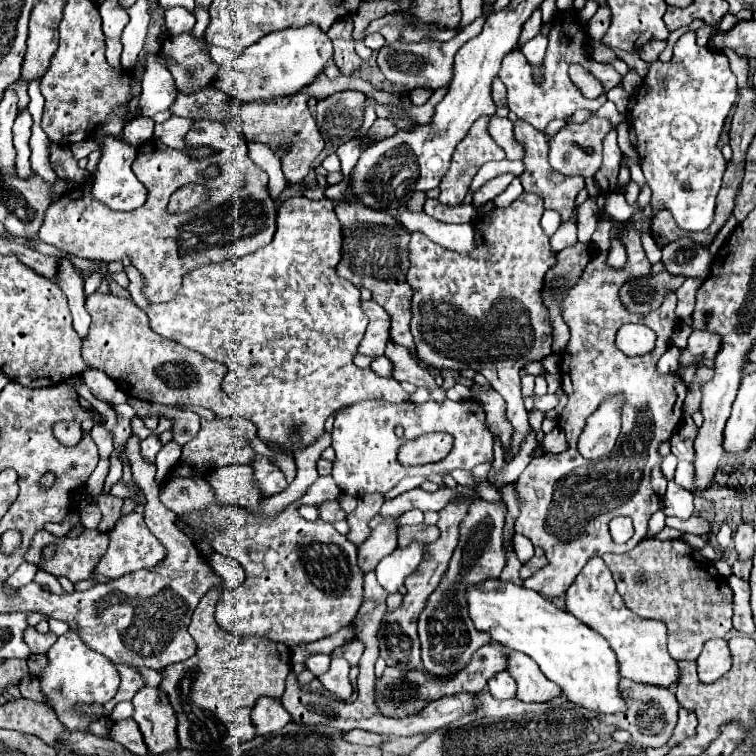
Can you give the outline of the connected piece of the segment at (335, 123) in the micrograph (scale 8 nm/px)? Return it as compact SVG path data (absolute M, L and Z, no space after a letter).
M343 90L323 98L315 106L315 120L321 132L331 136L345 136L363 124L367 98L359 90Z

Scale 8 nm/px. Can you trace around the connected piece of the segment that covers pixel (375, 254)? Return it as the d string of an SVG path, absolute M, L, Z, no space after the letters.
M361 202L335 204L335 214L343 226L343 258L337 266L337 274L357 288L369 288L373 300L391 316L391 338L415 352L415 342L409 332L413 290L405 280L409 268L407 244L411 234L393 216L367 208Z

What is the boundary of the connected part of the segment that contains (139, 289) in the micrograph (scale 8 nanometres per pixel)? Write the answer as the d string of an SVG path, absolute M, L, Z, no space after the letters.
M125 266L123 272L125 272L127 278L129 278L129 292L131 292L131 296L133 296L133 302L135 302L139 308L149 306L149 300L145 300L145 296L143 296L143 280L141 280L139 272L137 272L133 266Z

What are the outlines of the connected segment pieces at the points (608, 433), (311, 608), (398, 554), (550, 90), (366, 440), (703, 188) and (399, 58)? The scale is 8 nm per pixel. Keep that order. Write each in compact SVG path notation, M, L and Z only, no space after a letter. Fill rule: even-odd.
M607 398L601 408L589 416L579 436L579 452L583 458L597 460L613 450L621 430L621 404L621 398Z
M331 476L317 478L301 500L295 500L281 514L275 516L257 516L251 510L229 504L213 504L205 510L193 514L177 514L179 520L195 520L201 522L205 532L213 532L211 546L215 552L235 558L247 572L247 580L227 590L219 596L217 602L217 624L229 632L243 636L267 636L273 642L283 642L289 648L297 644L307 644L321 640L325 636L335 634L337 630L349 626L363 602L363 574L357 566L357 548L349 542L347 536L341 536L333 524L327 522L307 522L299 516L299 506L303 504L323 504L333 496L339 496L341 490L335 492L335 482Z
M413 542L409 548L397 548L393 554L383 558L377 566L377 580L383 584L389 592L399 592L399 586L405 582L405 578L415 572L423 558L425 544Z
M567 10L567 12L559 12L553 20L553 29L548 35L548 46L543 60L543 84L535 86L533 84L533 68L529 66L529 62L525 60L525 56L521 52L511 52L503 58L501 70L499 70L499 80L505 84L507 88L507 100L509 100L509 110L515 112L521 120L525 120L527 124L531 124L537 130L545 130L545 126L555 120L555 118L569 118L575 110L579 108L587 108L591 112L597 112L605 102L607 96L599 96L595 100L589 100L585 96L581 96L581 92L575 88L575 84L569 80L567 70L573 62L583 64L593 76L597 76L603 86L605 92L609 92L611 88L615 88L621 82L621 76L615 72L613 66L605 66L599 64L595 60L591 60L585 54L587 46L587 26L583 22L577 22L579 12L577 10Z
M363 400L351 404L345 412L337 414L331 436L333 436L331 446L335 450L331 476L345 494L355 498L375 492L385 494L405 476L431 476L431 472L443 476L457 468L473 470L477 464L494 460L493 436L485 426L485 412L477 400L461 400L461 402L429 400L425 404L413 404L413 402L391 404L385 400ZM397 426L403 428L403 436L395 434ZM427 432L447 432L455 438L449 456L435 464L415 468L401 466L397 462L399 446Z
M695 32L683 34L673 50L671 62L655 60L649 64L649 74L635 92L635 108L629 112L629 122L637 134L637 152L643 160L643 174L651 188L651 204L643 212L643 232L649 234L651 220L657 210L669 210L673 220L685 232L701 232L709 228L715 212L715 198L721 188L721 178L727 162L717 148L725 118L737 102L737 78L729 68L725 54L715 54L695 42Z
M479 16L475 18L475 22L471 22L467 28L463 28L455 38L451 38L449 42L435 42L435 40L423 40L417 44L405 44L405 42L391 42L385 44L379 54L377 54L377 66L379 70L385 74L385 78L395 84L395 86L403 86L403 88L427 88L431 92L439 90L439 88L447 88L451 78L453 78L453 56L457 54L457 50L471 38L479 36L483 30L485 18Z

